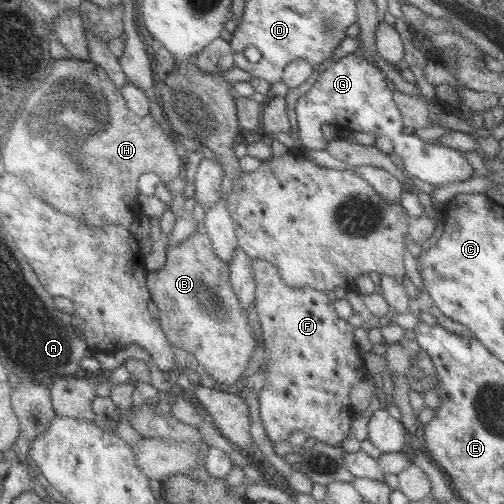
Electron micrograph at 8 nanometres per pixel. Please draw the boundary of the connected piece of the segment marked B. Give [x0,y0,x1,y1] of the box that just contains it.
[146,231,256,384]

